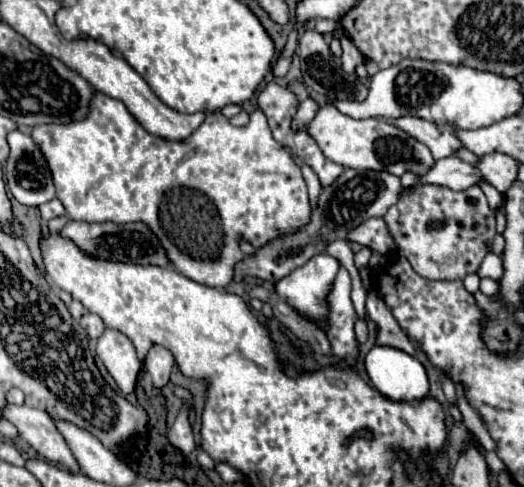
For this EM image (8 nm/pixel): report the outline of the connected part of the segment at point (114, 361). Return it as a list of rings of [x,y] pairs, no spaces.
[[[106,329],[104,335],[98,339],[96,355],[102,359],[108,373],[114,377],[116,385],[124,395],[134,393],[136,377],[142,369],[142,363],[136,357],[136,349],[132,341],[114,329]]]

